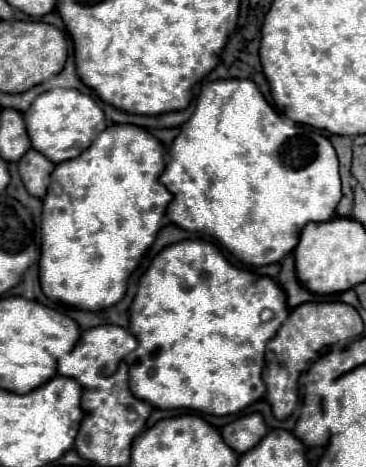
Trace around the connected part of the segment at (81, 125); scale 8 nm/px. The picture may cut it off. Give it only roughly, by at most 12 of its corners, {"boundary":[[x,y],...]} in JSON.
{"boundary":[[72,88],[24,112],[32,148],[54,164],[80,156],[106,128],[100,106]]}

